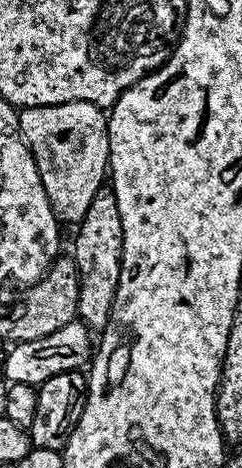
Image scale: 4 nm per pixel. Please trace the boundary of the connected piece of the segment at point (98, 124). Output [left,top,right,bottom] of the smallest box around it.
[24,101,110,222]

